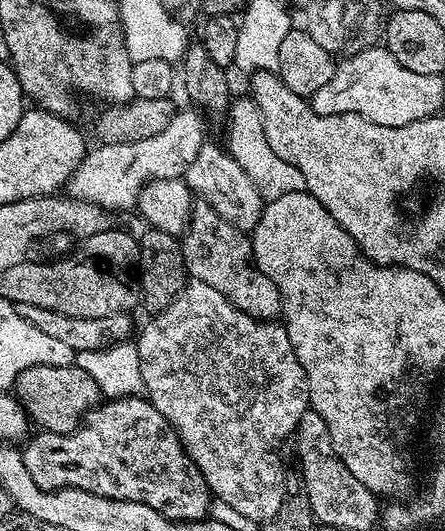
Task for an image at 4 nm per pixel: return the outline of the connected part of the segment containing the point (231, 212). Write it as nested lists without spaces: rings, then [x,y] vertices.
[[[212,143],[201,145],[195,159],[191,159],[191,163],[185,168],[183,180],[194,195],[215,207],[215,211],[223,215],[227,223],[246,231],[251,231],[259,223],[263,208],[261,192],[257,190],[255,183],[251,183],[247,171],[243,171],[243,167],[239,167],[239,163],[235,163],[233,156],[222,146],[220,149]]]

